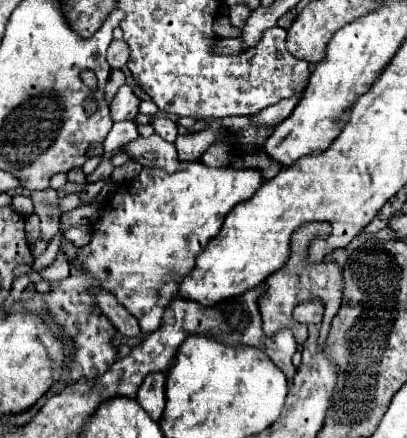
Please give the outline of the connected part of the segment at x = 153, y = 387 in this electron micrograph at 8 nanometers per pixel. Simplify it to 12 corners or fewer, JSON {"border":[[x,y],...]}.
{"border":[[147,375],[137,401],[151,419],[165,411],[165,375]]}

